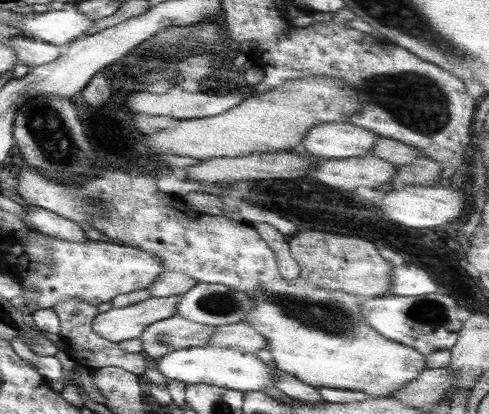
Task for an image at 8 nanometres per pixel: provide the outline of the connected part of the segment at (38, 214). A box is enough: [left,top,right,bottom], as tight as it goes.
[22,206,90,243]

